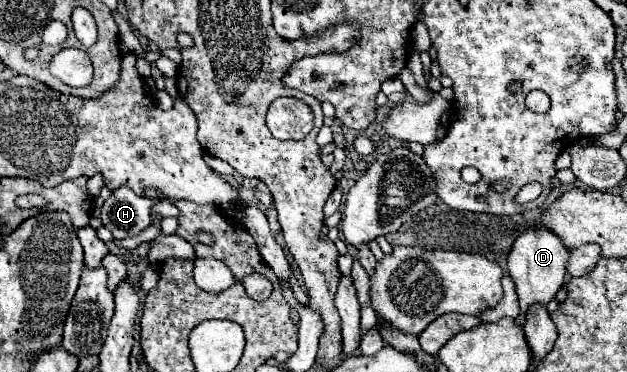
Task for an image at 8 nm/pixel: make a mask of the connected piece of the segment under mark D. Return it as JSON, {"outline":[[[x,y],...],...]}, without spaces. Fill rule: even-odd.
{"outline":[[[538,228],[538,230],[524,230],[522,234],[518,234],[508,254],[508,274],[516,282],[516,294],[520,302],[520,316],[514,318],[518,326],[526,322],[526,314],[532,304],[546,306],[556,296],[556,292],[562,288],[564,276],[566,276],[568,254],[570,252],[564,248],[562,240],[556,238],[556,234],[552,234],[550,230]]]}

